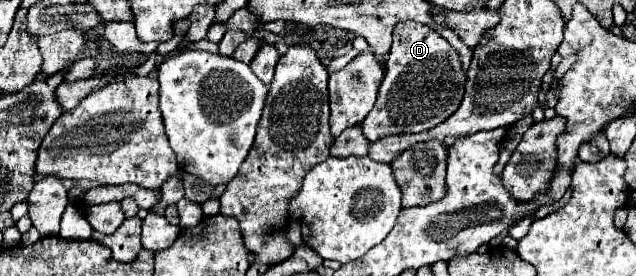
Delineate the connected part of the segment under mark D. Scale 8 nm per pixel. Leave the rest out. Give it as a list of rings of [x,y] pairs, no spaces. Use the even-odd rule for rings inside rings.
[[[408,20],[394,27],[394,41],[386,61],[386,77],[378,99],[360,123],[368,141],[378,141],[398,133],[420,133],[440,125],[462,103],[466,75],[456,49],[428,25]]]

